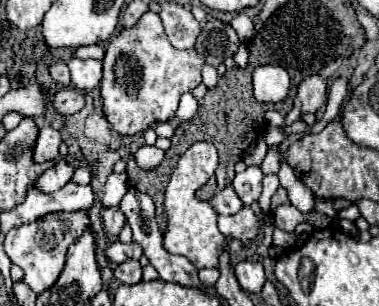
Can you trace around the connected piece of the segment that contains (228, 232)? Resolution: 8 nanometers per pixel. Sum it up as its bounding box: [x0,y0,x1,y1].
[218,206,260,240]

